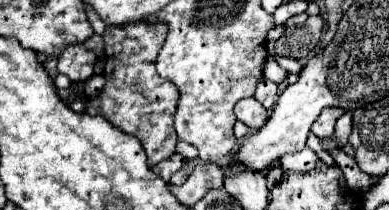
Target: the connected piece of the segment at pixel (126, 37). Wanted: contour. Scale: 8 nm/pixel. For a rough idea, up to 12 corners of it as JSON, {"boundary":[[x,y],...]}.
{"boundary":[[168,24],[106,26],[106,84],[88,100],[148,166],[178,142],[178,88],[156,56]]}

